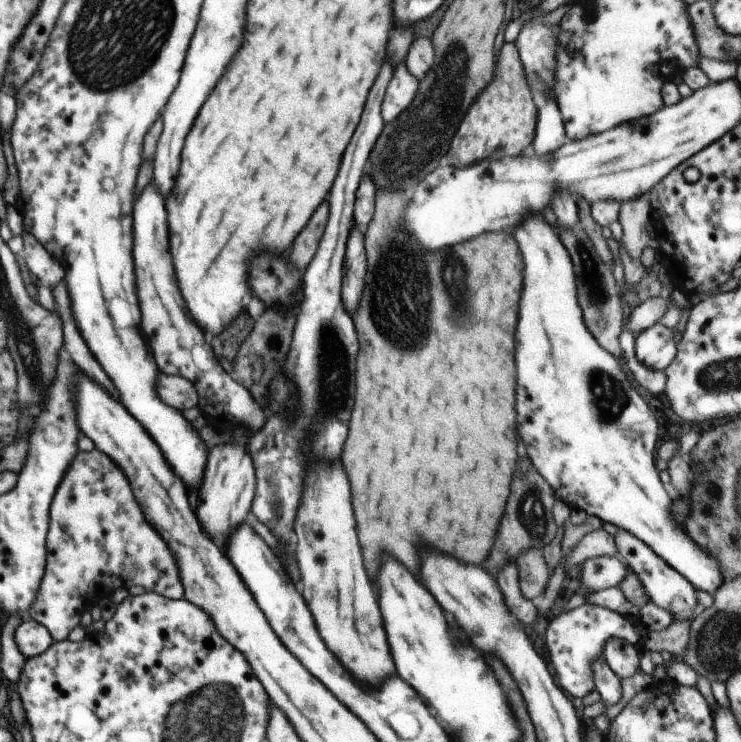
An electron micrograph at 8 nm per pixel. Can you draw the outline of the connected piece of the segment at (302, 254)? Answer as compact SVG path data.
M324 200L316 212L312 214L310 222L306 224L306 228L296 236L294 240L294 246L292 246L292 260L300 266L300 268L306 268L312 260L312 256L316 254L316 248L318 248L318 242L324 234L324 228L326 228L326 222L328 222L328 202Z

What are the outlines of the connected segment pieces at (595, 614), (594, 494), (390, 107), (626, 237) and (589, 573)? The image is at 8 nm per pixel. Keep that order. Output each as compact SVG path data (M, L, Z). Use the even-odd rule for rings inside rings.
M586 602L575 609L560 613L556 618L550 620L546 631L546 646L550 653L550 662L557 672L560 688L564 692L582 699L595 690L591 662L596 657L602 657L604 645L609 638L618 637L641 648L646 636L647 631L640 632L626 619L625 615Z
M540 214L528 216L520 226L514 228L514 238L520 246L522 258L524 258L524 288L520 298L520 320L516 328L516 374L518 374L518 386L516 386L516 410L518 410L518 430L526 442L528 456L534 462L535 470L550 483L554 489L556 498L563 501L570 507L581 508L590 516L597 516L603 523L610 523L616 529L624 529L645 542L658 556L661 556L674 570L677 570L686 580L689 580L696 590L704 590L713 595L721 586L724 578L721 573L721 566L716 557L705 553L699 545L691 538L684 528L680 527L671 516L671 499L660 481L659 471L654 460L654 448L658 442L658 422L654 412L644 401L644 398L632 387L622 368L605 348L602 348L598 341L585 325L582 309L579 305L578 280L571 254L566 250L559 234L554 232L550 224Z
M400 63L398 68L394 68L382 104L382 118L386 123L397 119L412 104L419 89L419 82L413 74L410 74L405 63Z
M647 194L632 200L626 200L619 210L619 222L622 226L622 242L628 254L640 259L642 250L652 244L646 224L650 221L650 203Z
M618 555L592 557L581 565L581 583L591 592L620 587L629 571L627 563L624 563Z

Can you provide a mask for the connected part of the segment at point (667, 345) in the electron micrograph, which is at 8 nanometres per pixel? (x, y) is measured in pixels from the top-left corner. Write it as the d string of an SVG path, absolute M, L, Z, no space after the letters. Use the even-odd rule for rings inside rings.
M658 322L637 335L635 337L637 359L648 368L665 370L677 353L677 344L672 339L675 330Z

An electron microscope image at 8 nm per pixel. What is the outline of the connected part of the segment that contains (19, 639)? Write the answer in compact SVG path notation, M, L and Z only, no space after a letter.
M27 617L16 628L15 642L26 659L42 655L53 646L53 635L43 624Z

